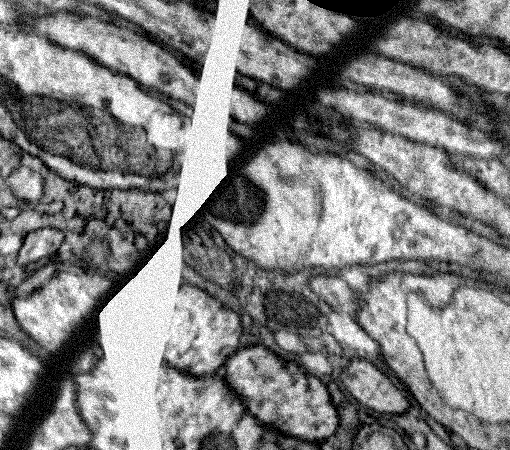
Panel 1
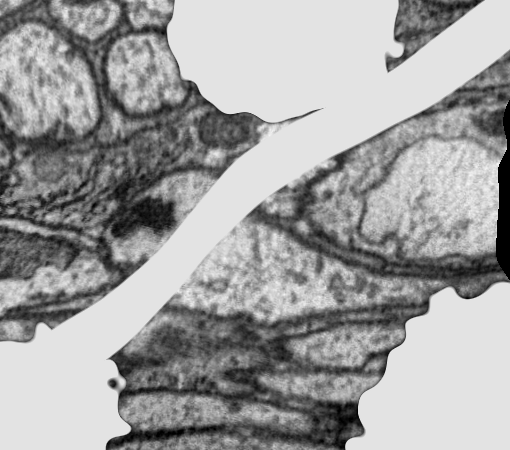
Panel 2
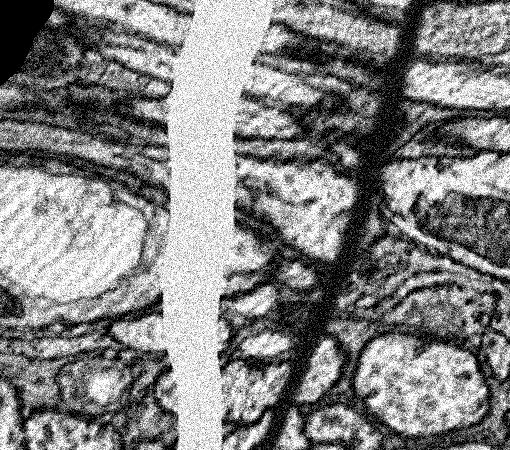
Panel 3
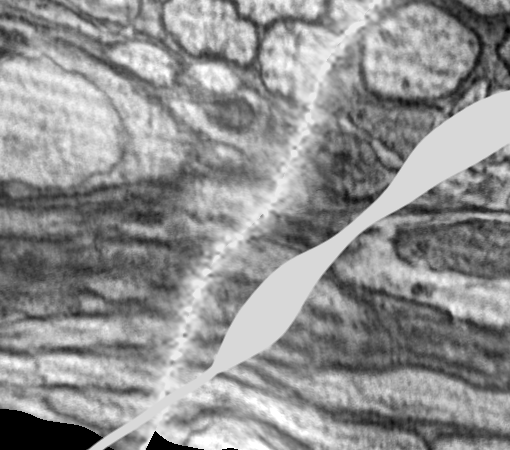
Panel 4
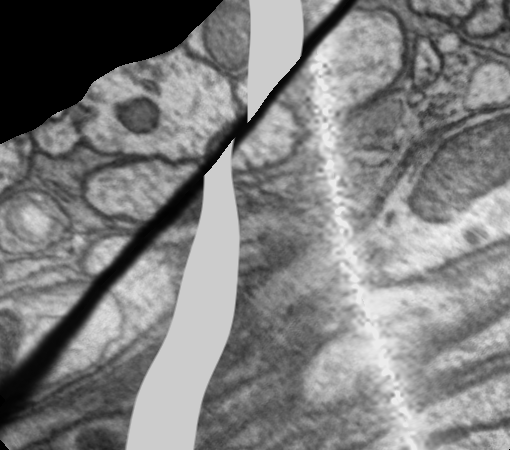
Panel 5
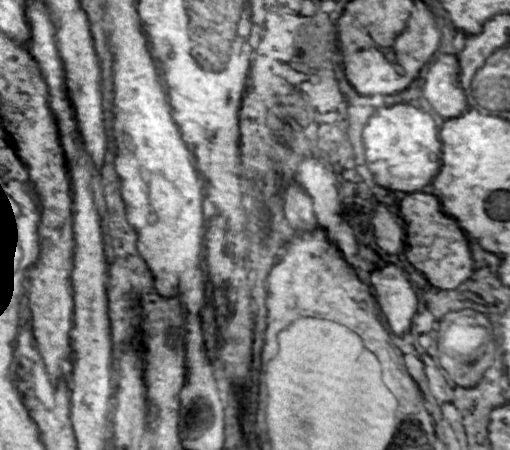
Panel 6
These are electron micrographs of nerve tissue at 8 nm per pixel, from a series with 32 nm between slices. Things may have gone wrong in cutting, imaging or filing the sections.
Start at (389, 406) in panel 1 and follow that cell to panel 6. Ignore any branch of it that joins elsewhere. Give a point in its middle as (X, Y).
(394, 295)

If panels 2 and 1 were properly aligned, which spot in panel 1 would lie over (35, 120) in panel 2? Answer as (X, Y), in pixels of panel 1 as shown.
(74, 285)

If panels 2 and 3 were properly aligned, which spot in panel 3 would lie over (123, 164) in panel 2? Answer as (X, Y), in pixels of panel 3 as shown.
(363, 297)

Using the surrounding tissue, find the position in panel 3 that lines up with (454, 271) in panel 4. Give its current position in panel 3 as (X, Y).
(473, 196)

